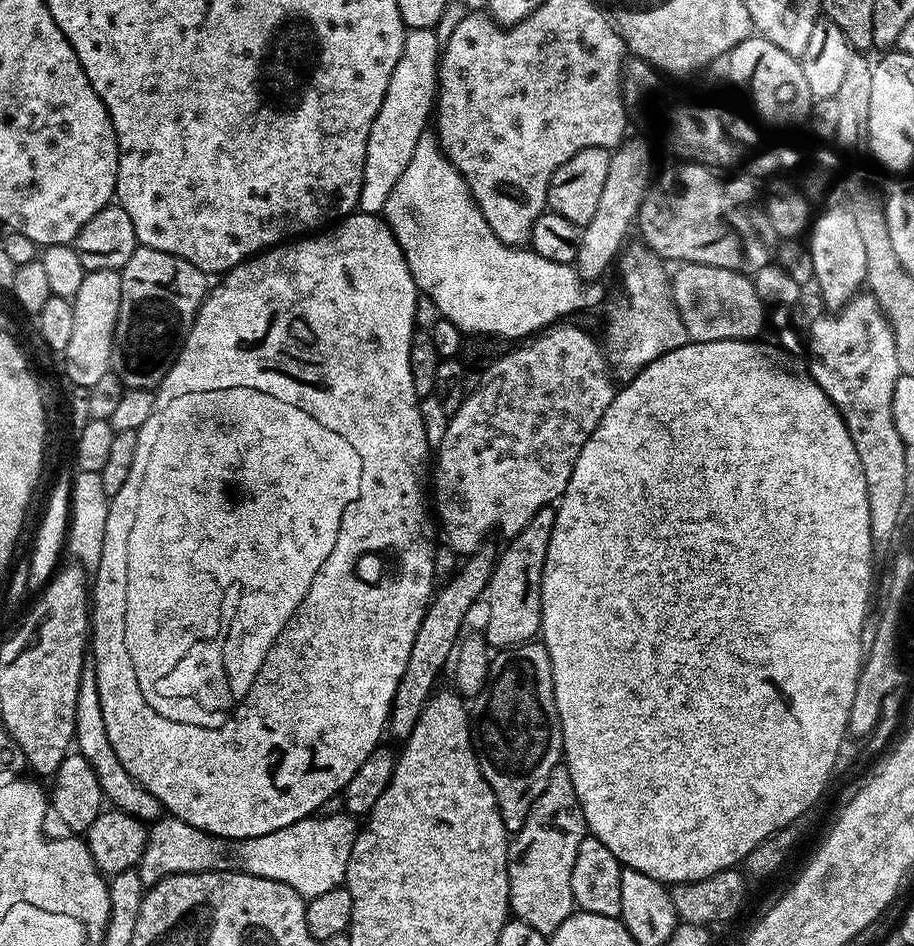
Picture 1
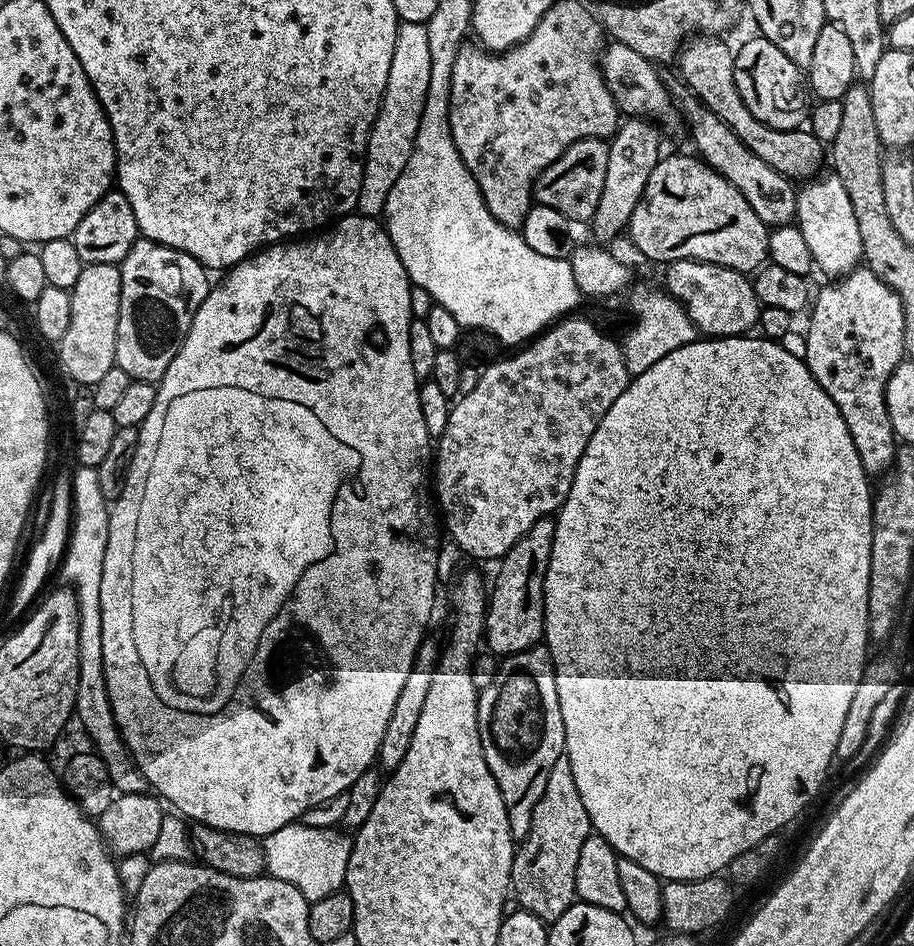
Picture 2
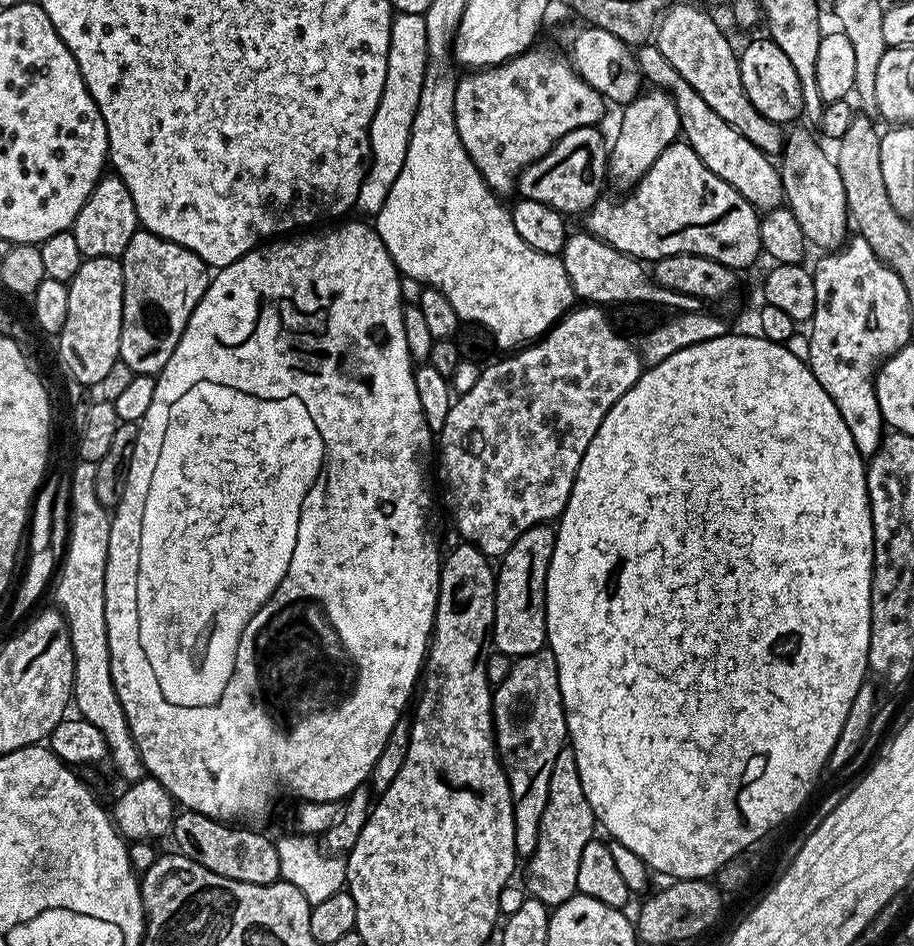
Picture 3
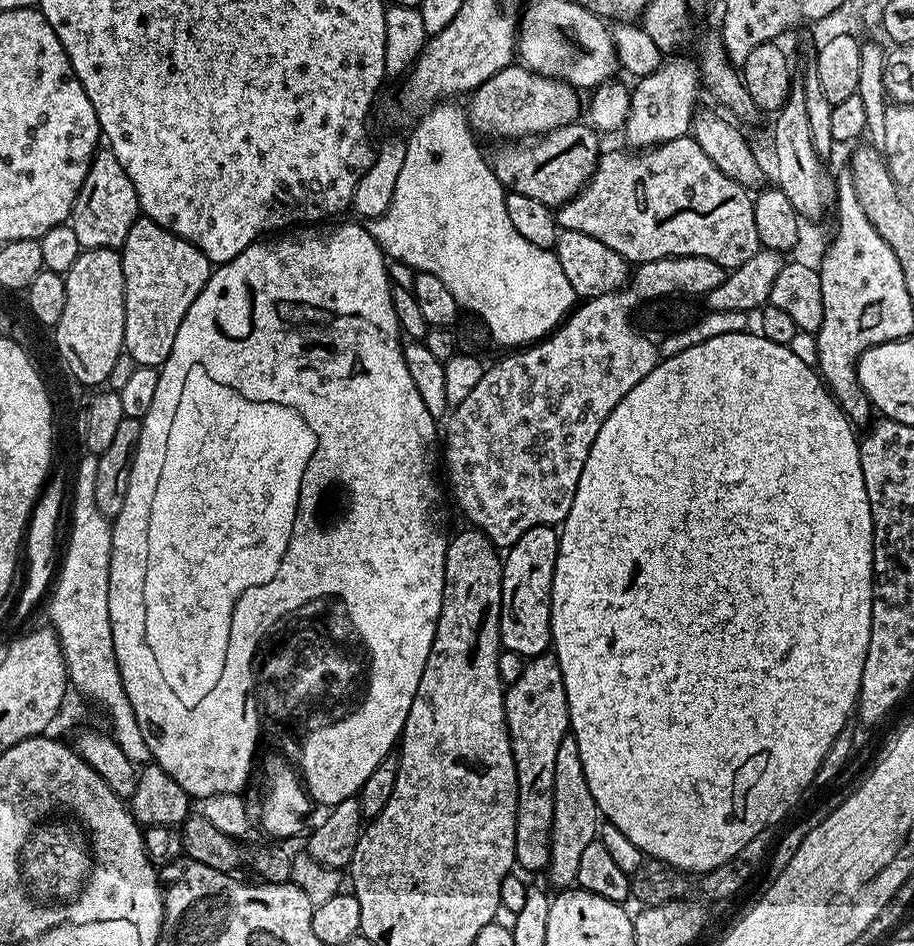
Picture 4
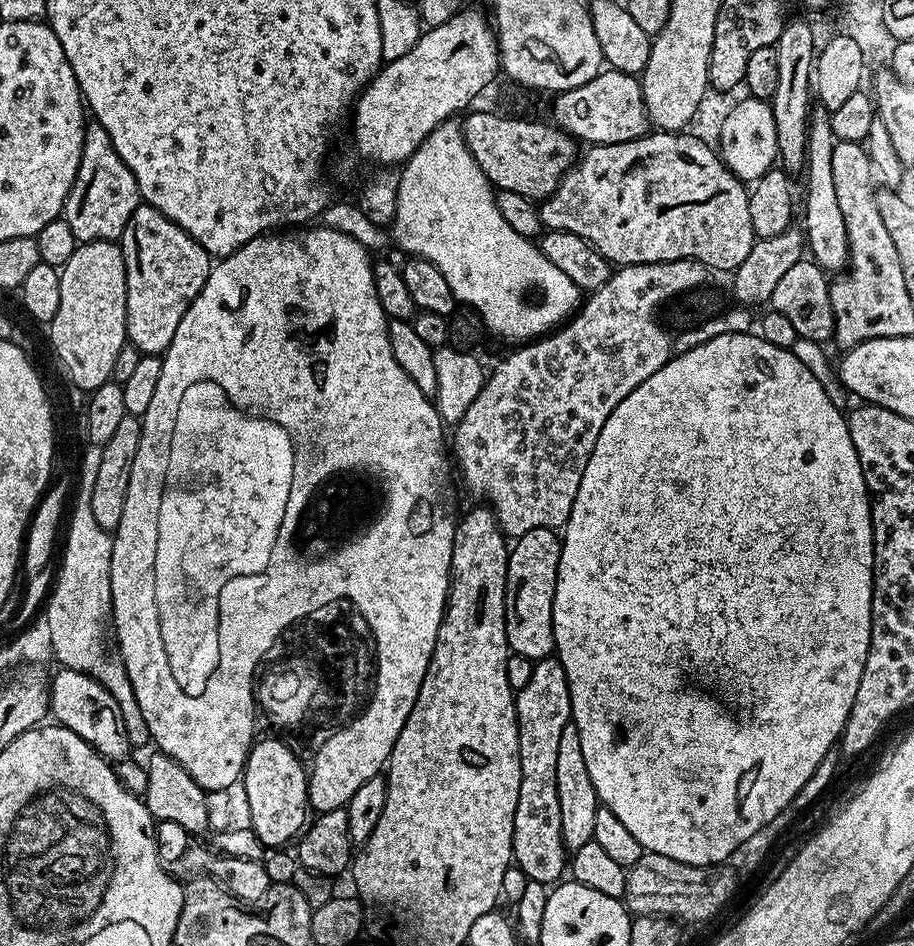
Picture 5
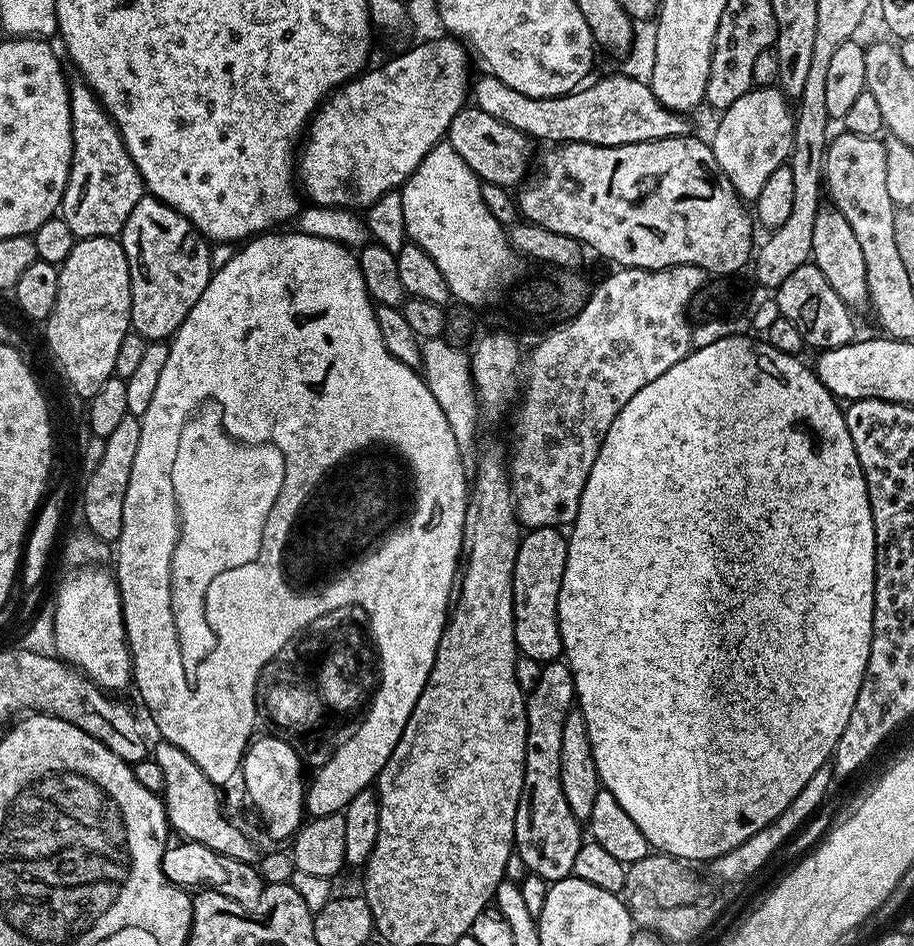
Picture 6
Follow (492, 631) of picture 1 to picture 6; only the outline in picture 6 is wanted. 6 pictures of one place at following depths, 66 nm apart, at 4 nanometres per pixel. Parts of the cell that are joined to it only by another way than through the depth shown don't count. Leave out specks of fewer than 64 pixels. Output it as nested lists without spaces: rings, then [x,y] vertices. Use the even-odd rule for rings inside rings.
[[[533,528],[523,533],[518,558],[514,562],[512,593],[514,594],[514,638],[519,655],[534,658],[546,665],[561,659],[564,647],[558,626],[558,590],[562,590],[562,574],[566,570],[568,538],[560,528]]]

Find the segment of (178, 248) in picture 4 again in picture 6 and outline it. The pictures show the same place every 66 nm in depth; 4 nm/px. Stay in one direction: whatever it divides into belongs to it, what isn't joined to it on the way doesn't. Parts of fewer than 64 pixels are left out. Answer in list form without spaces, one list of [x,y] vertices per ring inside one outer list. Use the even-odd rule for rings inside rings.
[[[151,194],[130,210],[118,239],[128,259],[131,331],[149,342],[167,341],[176,335],[210,282],[214,269],[209,241],[181,212]]]

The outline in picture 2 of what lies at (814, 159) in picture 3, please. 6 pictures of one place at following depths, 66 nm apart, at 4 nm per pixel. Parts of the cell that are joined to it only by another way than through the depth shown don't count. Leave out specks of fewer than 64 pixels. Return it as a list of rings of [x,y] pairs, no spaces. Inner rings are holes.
[[[824,175],[809,179],[805,183],[808,185],[797,191],[795,223],[810,245],[813,265],[821,268],[828,278],[839,278],[854,271],[863,261],[862,234],[858,234],[858,218],[854,218],[854,206],[850,206],[850,194],[846,194],[842,178]]]

